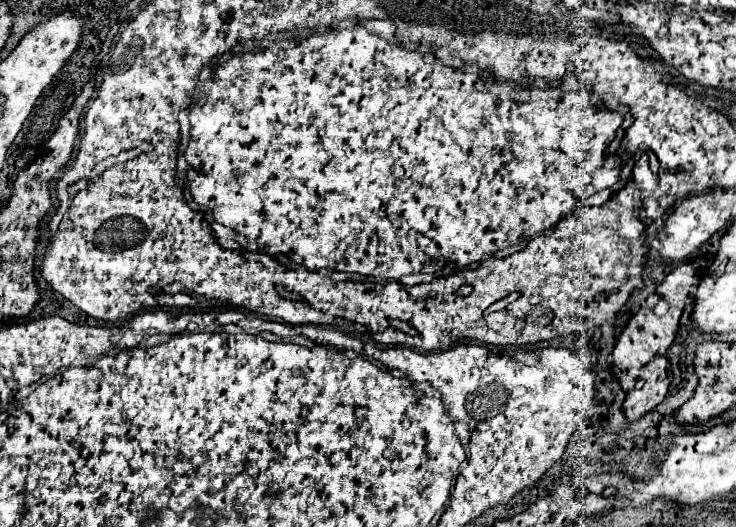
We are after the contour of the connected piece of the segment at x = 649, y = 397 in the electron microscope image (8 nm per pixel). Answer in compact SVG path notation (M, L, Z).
M663 356L653 358L649 364L641 368L635 388L627 392L627 398L623 402L625 418L629 422L635 422L643 418L647 412L651 412L657 404L663 402L669 384L671 384L671 372L667 358Z

